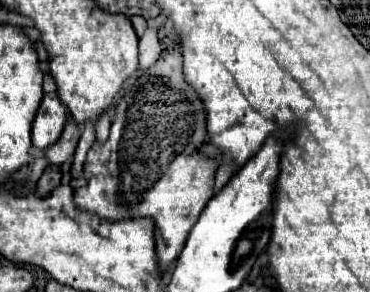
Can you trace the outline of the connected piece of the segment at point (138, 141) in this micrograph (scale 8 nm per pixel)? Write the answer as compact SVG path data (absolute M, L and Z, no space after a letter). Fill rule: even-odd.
M174 44L172 48L164 50L158 64L152 66L150 70L146 72L136 72L124 86L124 90L120 92L120 98L116 102L116 118L112 122L112 128L110 128L110 138L98 146L94 144L90 150L88 150L88 158L86 158L86 164L84 164L84 176L88 180L88 186L86 188L78 188L76 194L74 194L74 202L76 202L76 208L78 210L84 210L84 212L92 212L96 214L98 218L102 220L110 220L110 222L116 222L116 220L126 220L126 218L152 218L154 220L154 234L158 236L156 240L156 254L158 254L158 270L164 274L172 268L172 262L178 258L178 254L182 252L182 246L188 238L188 232L192 230L192 226L196 224L196 216L200 216L200 212L204 210L204 206L208 204L208 200L214 196L212 192L212 186L214 186L214 172L218 168L216 160L210 160L210 158L202 158L198 154L198 146L204 142L204 136L206 136L206 114L204 114L204 106L202 102L198 100L198 96L192 92L192 88L186 84L184 76L182 76L182 56L180 56L180 48L178 44Z

